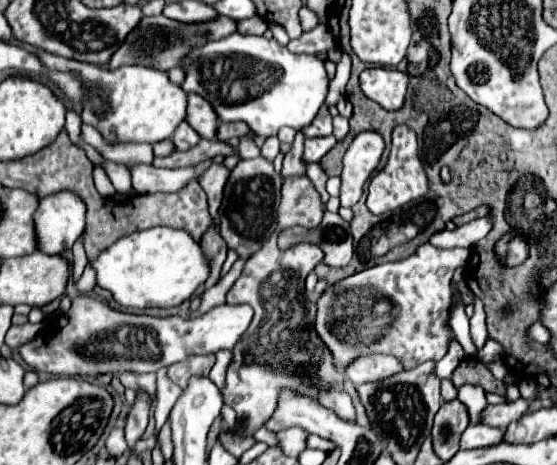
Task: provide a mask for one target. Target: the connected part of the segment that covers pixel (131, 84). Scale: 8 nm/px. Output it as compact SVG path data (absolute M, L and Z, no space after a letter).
M18 43L16 45L36 53L44 65L48 65L50 69L62 69L62 71L78 71L82 73L82 79L88 81L88 85L96 91L100 91L106 101L108 101L108 115L104 117L104 121L96 121L96 115L92 113L92 109L82 109L82 121L94 125L108 141L122 141L122 143L156 143L162 139L172 137L172 133L176 131L176 127L186 119L186 109L188 109L188 95L184 93L184 89L180 89L180 85L172 83L168 79L166 71L160 69L152 69L152 67L142 67L142 65L124 65L118 67L114 71L106 69L106 67L96 67L96 65L88 65L88 63L80 63L80 61L72 61L72 59L64 59L52 53L46 53L42 49L36 49L32 45L26 43Z

